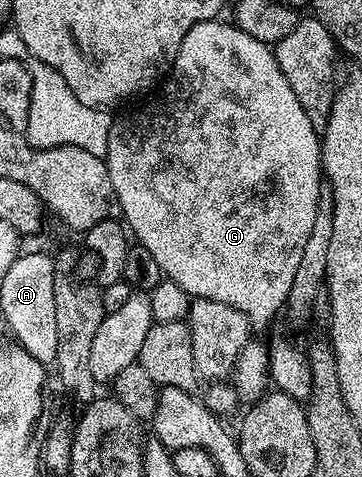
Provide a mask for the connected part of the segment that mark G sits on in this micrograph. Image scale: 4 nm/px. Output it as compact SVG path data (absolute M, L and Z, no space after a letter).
M217 18L209 19L192 25L192 29L184 33L184 41L180 41L180 53L176 53L174 64L161 84L162 95L119 119L117 116L111 122L104 158L108 165L108 177L112 177L116 207L125 226L136 242L152 253L154 260L160 264L163 276L180 285L180 289L192 297L221 299L232 309L239 310L251 328L258 332L264 330L285 308L288 289L292 289L296 268L304 253L304 244L308 241L308 233L312 233L312 220L316 217L320 193L324 188L322 145L320 132L312 125L312 121L308 121L308 113L300 109L300 100L296 98L296 93L292 93L292 85L288 85L284 73L280 73L280 65L273 50L267 44L256 41L256 37L248 37L248 33L234 26L233 22L218 22Z

